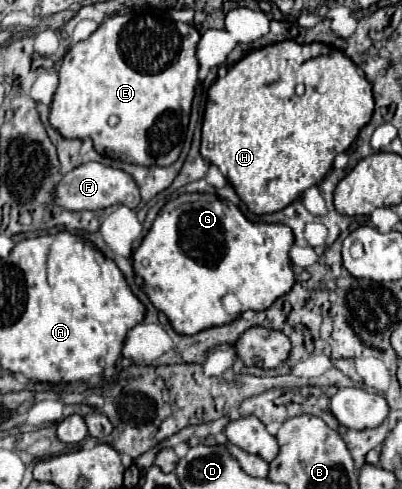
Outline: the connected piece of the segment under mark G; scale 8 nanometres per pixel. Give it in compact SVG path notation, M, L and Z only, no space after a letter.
M195 192L181 194L161 208L151 230L133 252L131 262L135 276L143 278L141 290L149 296L157 310L165 312L171 326L179 334L197 334L205 328L223 326L233 320L221 302L225 294L235 294L243 310L265 310L279 296L287 294L295 282L289 262L291 244L293 232L289 226L251 222L235 204L221 200L217 194Z

